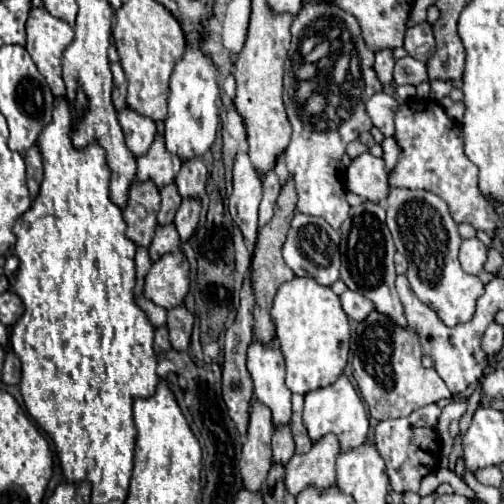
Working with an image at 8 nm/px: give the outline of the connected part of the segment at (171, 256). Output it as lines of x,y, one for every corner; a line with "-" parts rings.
176,251
168,253
168,257
160,257
160,261
156,261
146,275
144,297
164,309
174,309
182,305
186,293
188,261
184,253

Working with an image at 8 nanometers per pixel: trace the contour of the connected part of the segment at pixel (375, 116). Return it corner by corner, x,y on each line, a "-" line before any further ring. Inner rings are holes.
380,91
376,95
372,95
368,101
366,101
366,111
372,119
372,123
386,135
386,137
392,137
394,135
394,111
396,111
398,103
392,95

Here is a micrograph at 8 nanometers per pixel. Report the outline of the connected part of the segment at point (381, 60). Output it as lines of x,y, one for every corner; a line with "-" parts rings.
384,49
384,51
378,51
376,53
376,65
374,65
374,71
380,79
380,83
386,87
386,85
392,85
392,69
394,69
394,59
392,59
392,51

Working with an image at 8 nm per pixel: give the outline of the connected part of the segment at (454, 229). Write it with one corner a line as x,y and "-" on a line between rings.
396,187
390,189
386,199
386,215
396,251
408,259
406,277
416,297
434,309
448,327
470,321
476,311
476,299
484,293
484,285
476,275
468,275
458,263
462,237
458,235
458,225
448,213
448,205
444,205
434,193

